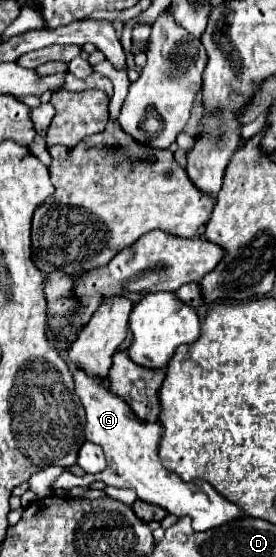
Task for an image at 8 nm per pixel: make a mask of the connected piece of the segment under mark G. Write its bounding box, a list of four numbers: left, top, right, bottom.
[52,366,242,532]

